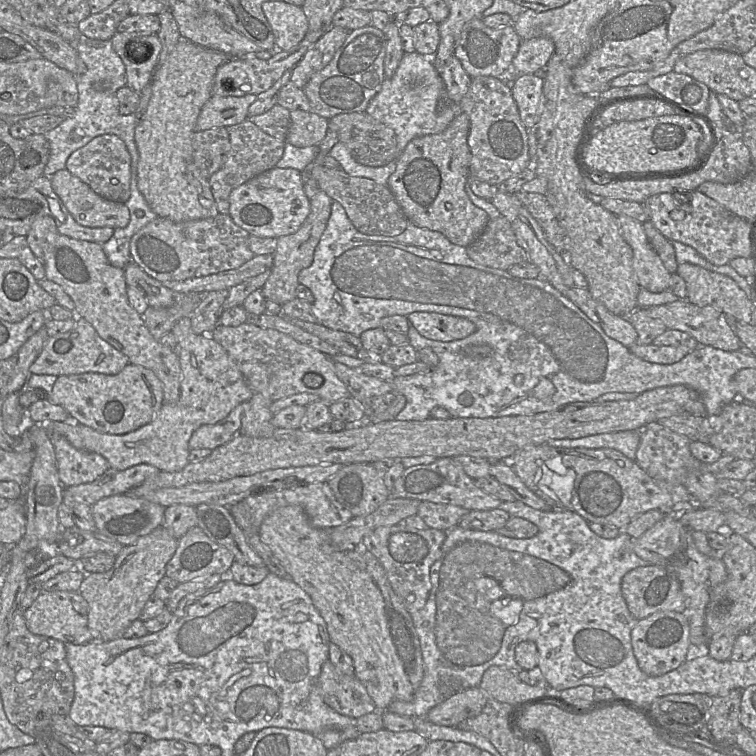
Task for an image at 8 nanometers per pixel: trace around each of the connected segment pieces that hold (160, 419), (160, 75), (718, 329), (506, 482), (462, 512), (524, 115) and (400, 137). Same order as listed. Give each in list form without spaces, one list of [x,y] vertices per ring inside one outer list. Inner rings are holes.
[[[186,316],[178,320],[171,331],[177,341],[181,367],[180,396],[176,403],[163,403],[151,422],[126,434],[101,433],[71,419],[40,425],[43,425],[51,435],[65,437],[77,449],[102,455],[108,461],[110,468],[116,470],[125,470],[141,463],[150,464],[164,472],[182,470],[190,462],[188,442],[193,432],[201,425],[215,424],[221,421],[238,404],[249,400],[254,392],[227,351],[209,334],[197,334],[193,331],[190,317]]]
[[[180,39],[167,59],[156,67],[152,95],[136,129],[139,152],[138,189],[158,217],[175,222],[212,218],[219,214],[209,179],[203,178],[192,156],[192,136],[204,104],[212,96],[216,71],[230,56]]]
[[[687,299],[645,308],[646,314],[654,319],[661,320],[667,329],[686,332],[703,345],[709,345],[725,351],[736,351],[742,346],[741,341],[729,325],[729,317],[713,306],[697,306]]]
[[[509,461],[492,462],[491,477],[511,493],[516,500],[541,511],[550,511],[553,506],[529,490],[517,477]]]
[[[423,501],[419,505],[417,515],[423,519],[428,528],[448,532],[457,526],[468,512],[467,509],[456,505]]]
[[[542,72],[518,76],[510,85],[523,125],[526,128],[536,125],[541,116],[541,99],[544,86]]]
[[[418,52],[404,53],[394,75],[384,79],[365,110],[368,115],[394,130],[398,157],[411,140],[444,131],[460,111],[458,105],[446,97],[444,82],[431,57]],[[441,99],[445,99],[444,110],[439,113],[437,104]]]

